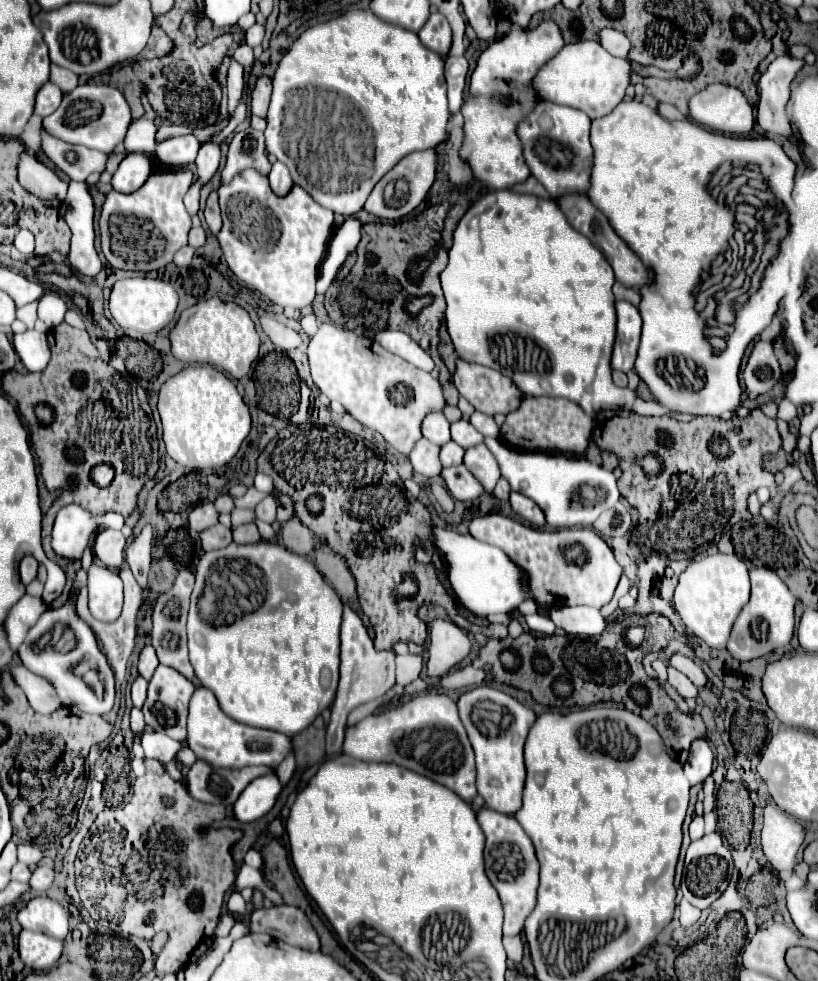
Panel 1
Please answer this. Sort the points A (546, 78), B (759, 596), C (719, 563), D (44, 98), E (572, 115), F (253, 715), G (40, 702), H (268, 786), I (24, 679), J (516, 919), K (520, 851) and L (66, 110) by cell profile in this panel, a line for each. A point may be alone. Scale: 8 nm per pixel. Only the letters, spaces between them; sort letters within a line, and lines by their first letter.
A
B
C
D
E
F
G I
H
J K
L

